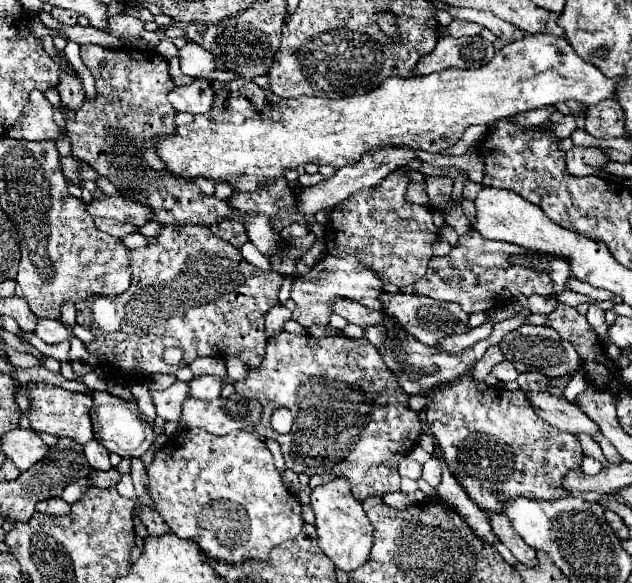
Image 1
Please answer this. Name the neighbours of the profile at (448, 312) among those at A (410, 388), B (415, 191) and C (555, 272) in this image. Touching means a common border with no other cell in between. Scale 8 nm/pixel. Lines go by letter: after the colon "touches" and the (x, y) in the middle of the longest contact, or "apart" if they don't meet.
A: touches (408, 332)
B: apart
C: touches (444, 301)

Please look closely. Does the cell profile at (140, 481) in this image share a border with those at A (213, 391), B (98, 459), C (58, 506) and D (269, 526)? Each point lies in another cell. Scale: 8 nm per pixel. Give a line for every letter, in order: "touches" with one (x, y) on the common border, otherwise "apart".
A: apart
B: apart
C: apart
D: touches (147, 489)

